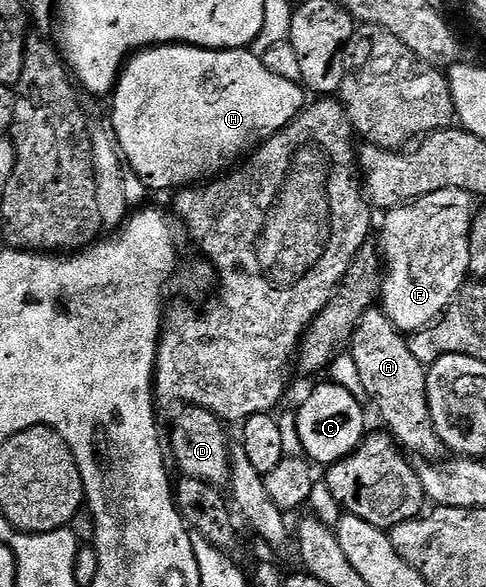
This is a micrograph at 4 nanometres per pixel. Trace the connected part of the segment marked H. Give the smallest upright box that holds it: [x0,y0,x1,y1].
[110,43,306,191]

